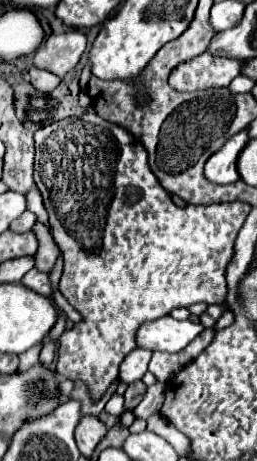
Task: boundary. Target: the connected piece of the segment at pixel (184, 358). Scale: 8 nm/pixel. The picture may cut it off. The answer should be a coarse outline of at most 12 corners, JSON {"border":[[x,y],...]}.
{"border":[[205,328],[178,353],[153,352],[148,371],[167,382],[215,338]]}

